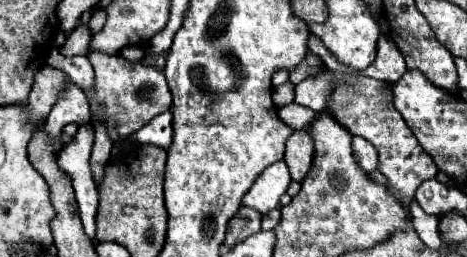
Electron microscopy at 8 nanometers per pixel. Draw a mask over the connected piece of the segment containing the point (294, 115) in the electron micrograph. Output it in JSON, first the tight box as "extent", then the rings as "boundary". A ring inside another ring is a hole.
{"extent":[277,103,319,129],"boundary":[[[289,103],[289,105],[279,107],[277,115],[291,129],[303,129],[303,127],[309,127],[319,113],[313,111],[313,109],[309,109],[309,107],[303,107],[299,103]]]}

